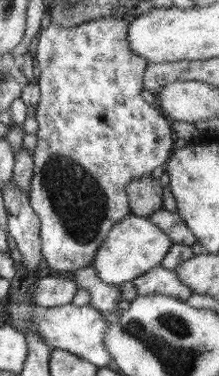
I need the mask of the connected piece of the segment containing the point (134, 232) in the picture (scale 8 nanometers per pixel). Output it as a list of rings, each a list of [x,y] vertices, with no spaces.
[[[129,214],[123,218],[122,222],[113,225],[109,233],[91,265],[97,269],[99,278],[103,279],[103,282],[114,285],[123,284],[129,280],[133,281],[137,276],[145,274],[147,270],[160,266],[174,244],[163,230],[151,222],[149,217],[133,214]]]

